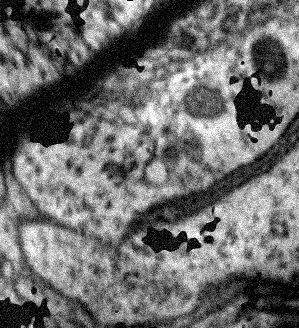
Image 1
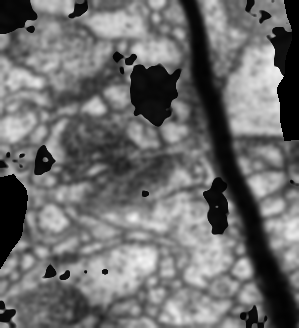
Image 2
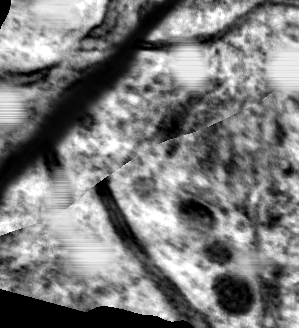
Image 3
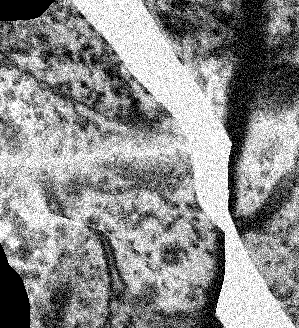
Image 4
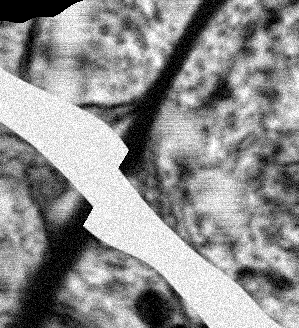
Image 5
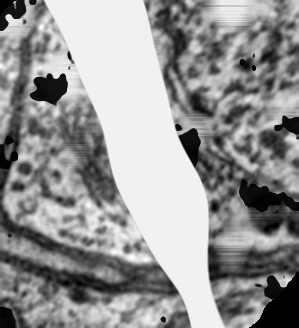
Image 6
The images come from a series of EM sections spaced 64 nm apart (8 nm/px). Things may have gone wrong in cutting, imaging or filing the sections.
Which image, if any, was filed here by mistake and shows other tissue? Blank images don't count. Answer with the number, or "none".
2

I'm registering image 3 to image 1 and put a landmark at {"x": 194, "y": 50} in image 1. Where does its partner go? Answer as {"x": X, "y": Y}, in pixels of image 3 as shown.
{"x": 259, "y": 227}

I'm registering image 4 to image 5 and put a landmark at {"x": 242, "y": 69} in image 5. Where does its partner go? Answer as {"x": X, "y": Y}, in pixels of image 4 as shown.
{"x": 44, "y": 74}

